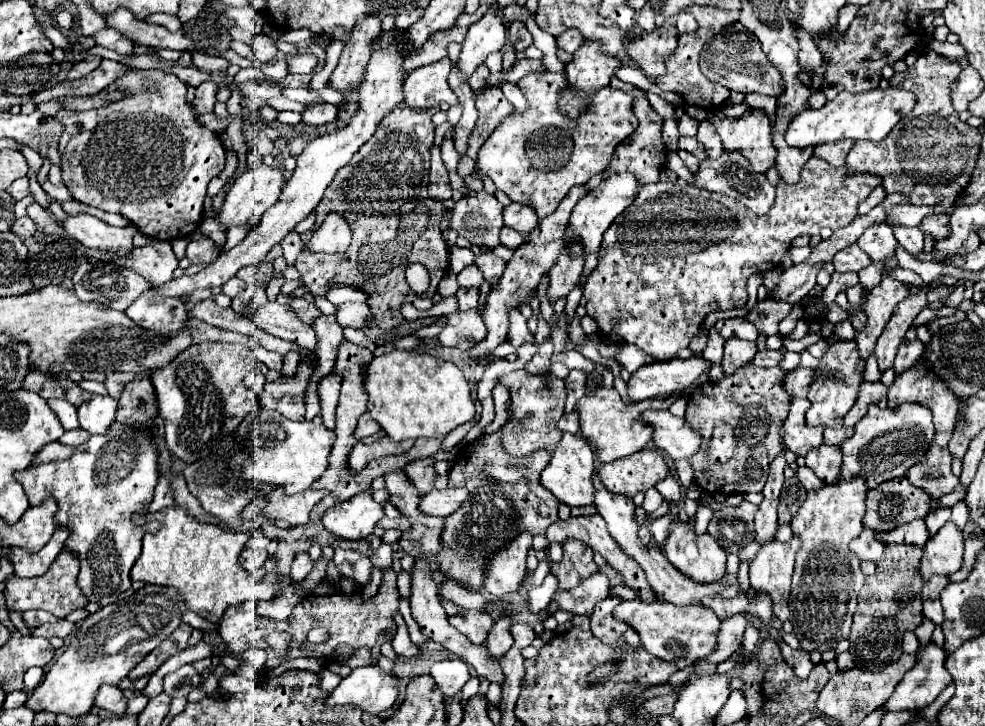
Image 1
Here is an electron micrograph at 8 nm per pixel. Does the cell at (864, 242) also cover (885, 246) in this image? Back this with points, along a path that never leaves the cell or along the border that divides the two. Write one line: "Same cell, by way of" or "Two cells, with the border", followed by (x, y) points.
Same cell, by way of (884, 248)

